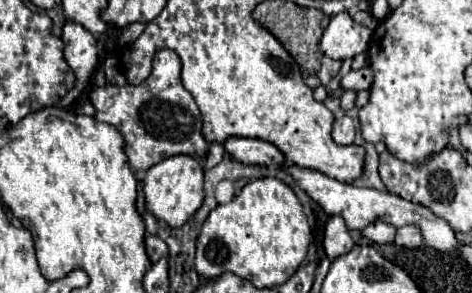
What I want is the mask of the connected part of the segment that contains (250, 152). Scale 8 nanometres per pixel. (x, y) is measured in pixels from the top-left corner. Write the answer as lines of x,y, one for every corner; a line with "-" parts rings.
231,137
225,141
225,151
245,165
285,165
285,155
263,139

